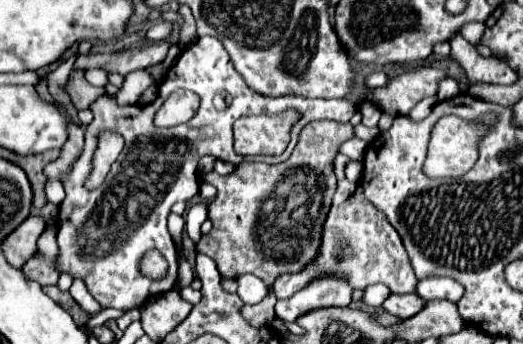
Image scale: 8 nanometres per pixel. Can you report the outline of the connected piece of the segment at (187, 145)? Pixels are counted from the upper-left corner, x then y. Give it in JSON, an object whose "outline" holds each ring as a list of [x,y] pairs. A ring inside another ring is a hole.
{"outline":[[[201,36],[197,38],[197,42],[193,42],[191,46],[183,48],[177,62],[173,64],[173,68],[169,70],[169,74],[165,76],[163,82],[159,82],[157,88],[157,98],[151,104],[145,104],[143,108],[135,108],[135,106],[115,106],[115,100],[111,96],[101,96],[91,104],[93,110],[93,122],[85,128],[85,148],[81,158],[73,164],[73,170],[65,182],[65,200],[59,204],[59,234],[57,234],[57,242],[61,248],[61,256],[57,260],[57,268],[59,272],[69,272],[73,278],[81,278],[91,296],[103,306],[103,308],[135,308],[141,306],[147,298],[155,296],[155,294],[163,294],[169,292],[177,280],[177,248],[171,240],[171,234],[167,230],[167,216],[169,210],[175,202],[185,202],[191,200],[193,196],[197,196],[199,192],[199,160],[209,154],[217,160],[225,160],[225,162],[233,162],[239,164],[243,160],[251,160],[251,162],[283,162],[291,156],[299,134],[301,134],[301,124],[311,124],[315,120],[335,120],[335,122],[349,122],[351,116],[357,112],[357,108],[351,106],[351,102],[347,100],[313,100],[313,98],[299,98],[293,94],[285,94],[283,98],[267,98],[265,94],[255,94],[255,90],[251,90],[245,82],[243,76],[235,70],[227,50],[223,48],[223,44],[215,38],[215,36]],[[177,88],[187,88],[193,90],[201,96],[201,108],[199,112],[193,116],[193,120],[173,126],[173,128],[157,128],[153,124],[153,116],[159,110],[159,106],[167,100],[167,96],[177,90]],[[287,108],[295,108],[303,114],[303,118],[295,124],[293,128],[293,138],[287,146],[287,150],[277,156],[277,158],[269,158],[269,156],[239,156],[233,150],[233,122],[241,116],[251,116],[258,114],[279,114]],[[103,130],[115,130],[117,134],[123,136],[125,140],[125,148],[121,152],[121,156],[117,158],[117,162],[113,164],[113,168],[109,170],[105,182],[95,188],[95,190],[87,190],[83,184],[87,180],[87,174],[91,174],[91,156],[95,154],[95,142],[99,140],[99,134],[103,134]],[[147,250],[159,250],[163,254],[163,258],[167,258],[167,278],[159,278],[159,280],[151,280],[147,278],[141,270],[139,270],[139,258],[143,258],[143,254]]]}

